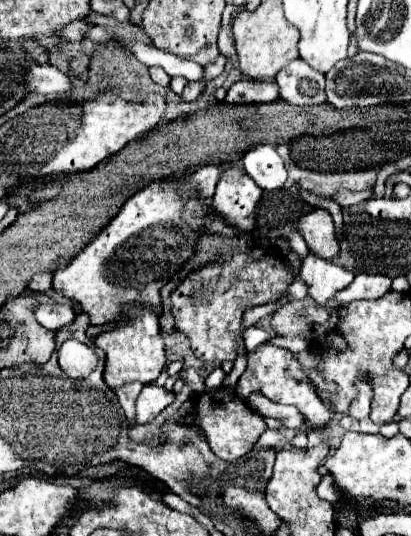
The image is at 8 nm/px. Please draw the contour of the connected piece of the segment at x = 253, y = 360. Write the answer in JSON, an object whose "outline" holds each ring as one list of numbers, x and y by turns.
{"outline":[[260,345,254,353,248,353,248,367,236,383,236,393,242,399,246,399,252,391,262,393,276,403,288,403,288,405,298,407,300,413,306,419,306,425,310,425,312,429,326,427,326,423,334,417,334,413,326,405,322,405,322,401,318,399,316,389,306,379,306,375,302,373,300,363,292,357,292,353,286,351,286,349,274,347,274,345]]}

